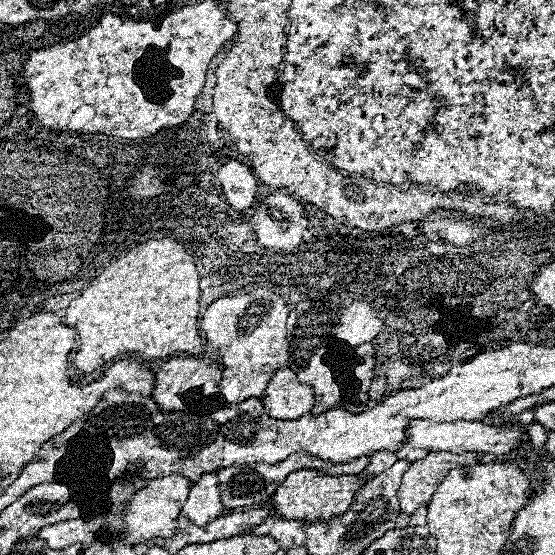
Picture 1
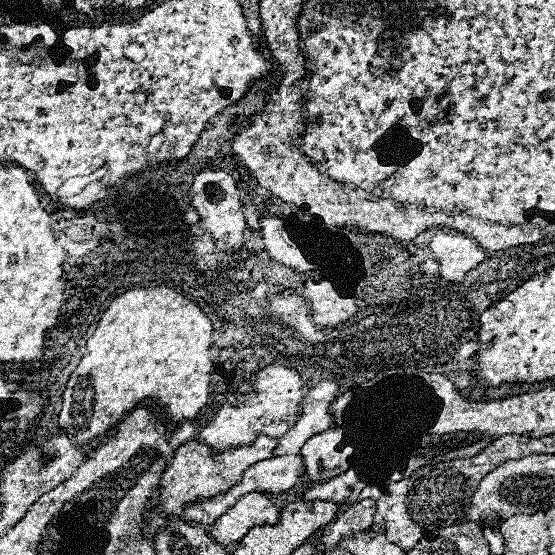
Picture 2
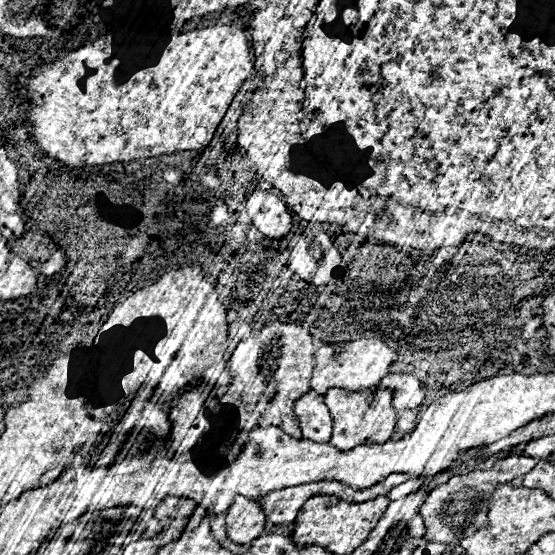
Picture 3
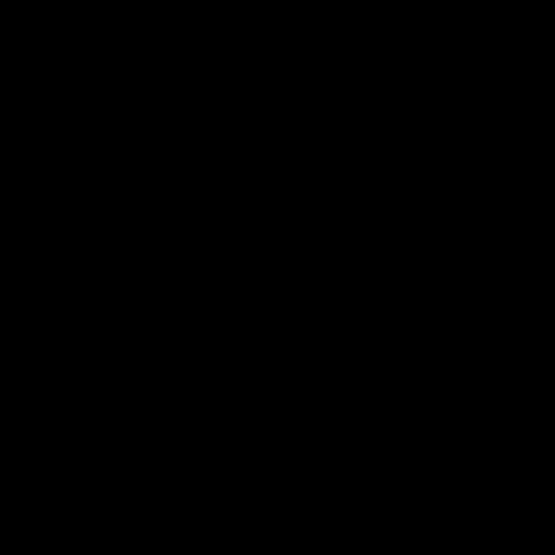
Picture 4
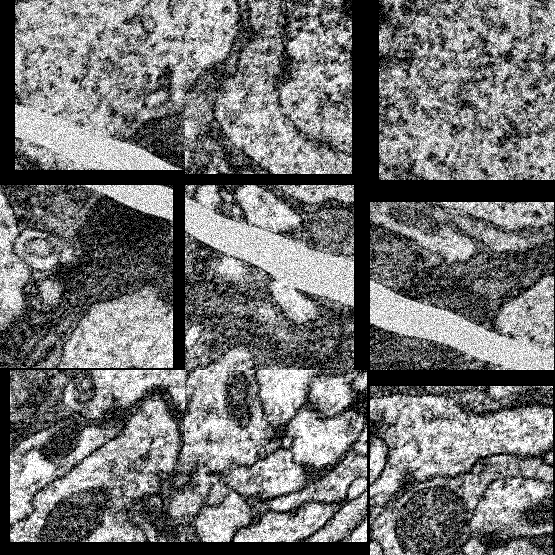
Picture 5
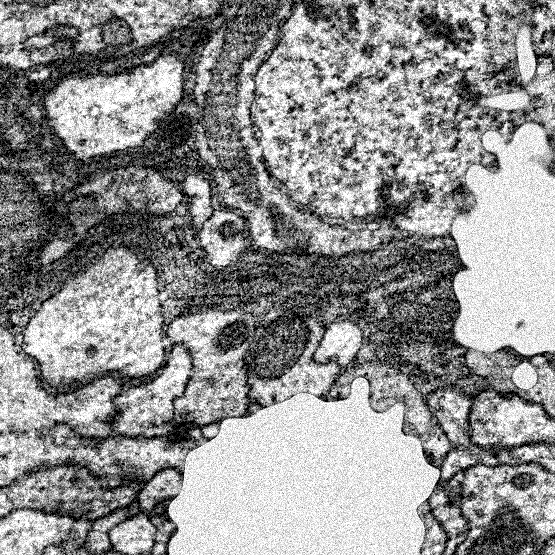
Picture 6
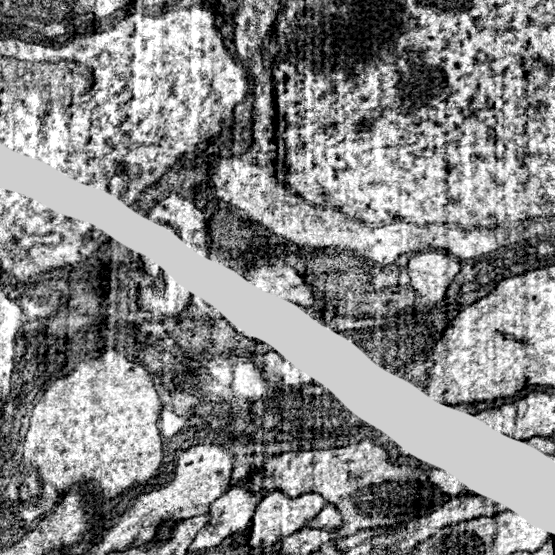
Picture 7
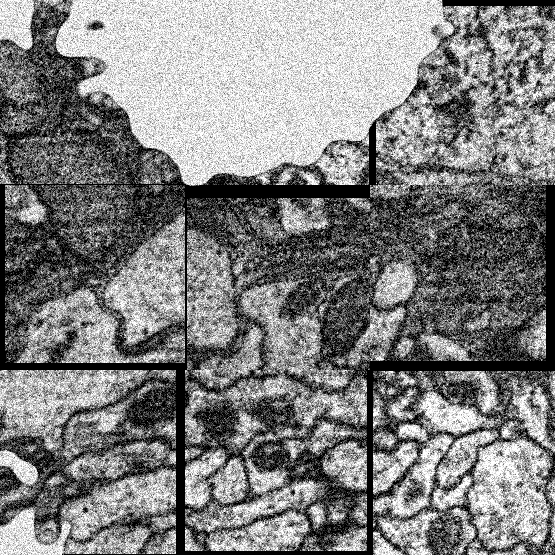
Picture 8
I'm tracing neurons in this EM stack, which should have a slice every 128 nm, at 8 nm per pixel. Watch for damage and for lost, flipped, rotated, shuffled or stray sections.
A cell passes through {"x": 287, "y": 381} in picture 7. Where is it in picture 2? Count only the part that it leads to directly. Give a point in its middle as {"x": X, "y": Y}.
{"x": 331, "y": 306}

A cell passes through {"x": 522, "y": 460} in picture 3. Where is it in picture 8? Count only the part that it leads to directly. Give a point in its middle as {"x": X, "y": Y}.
{"x": 463, "y": 455}

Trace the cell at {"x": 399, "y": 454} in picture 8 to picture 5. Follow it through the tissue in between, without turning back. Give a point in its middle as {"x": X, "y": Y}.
{"x": 277, "y": 532}

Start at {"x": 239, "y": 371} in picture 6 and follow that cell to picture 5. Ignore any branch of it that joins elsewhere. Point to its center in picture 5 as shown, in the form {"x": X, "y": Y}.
{"x": 223, "y": 425}

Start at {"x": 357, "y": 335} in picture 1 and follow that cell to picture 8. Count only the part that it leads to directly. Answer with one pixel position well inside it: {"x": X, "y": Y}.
{"x": 399, "y": 280}

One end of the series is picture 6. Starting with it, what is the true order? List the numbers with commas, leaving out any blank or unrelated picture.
6, 8, 1, 3, 5, 2, 7

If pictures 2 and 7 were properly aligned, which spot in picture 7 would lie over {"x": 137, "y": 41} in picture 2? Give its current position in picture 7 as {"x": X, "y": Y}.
{"x": 99, "y": 56}

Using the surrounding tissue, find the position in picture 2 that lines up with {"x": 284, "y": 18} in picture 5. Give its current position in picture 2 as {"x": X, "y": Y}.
{"x": 295, "y": 47}

